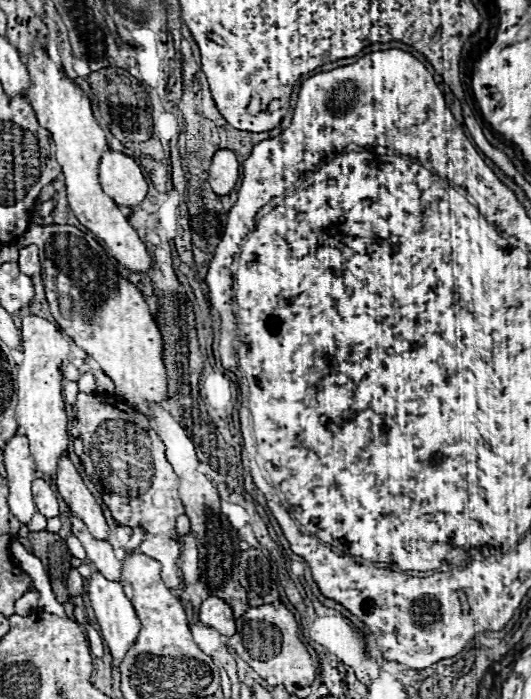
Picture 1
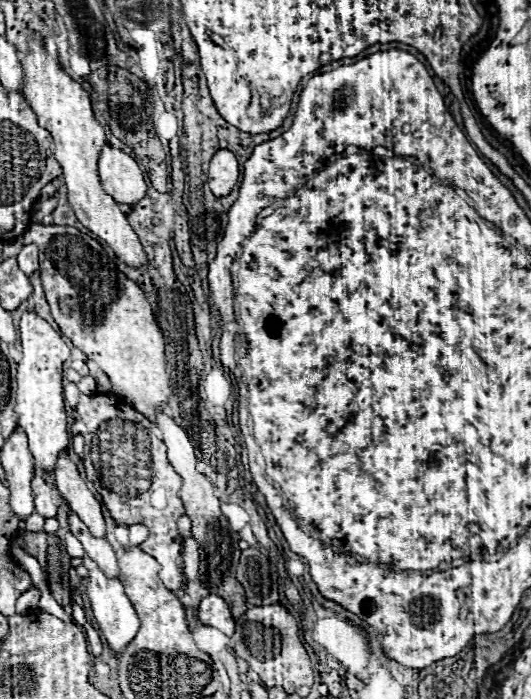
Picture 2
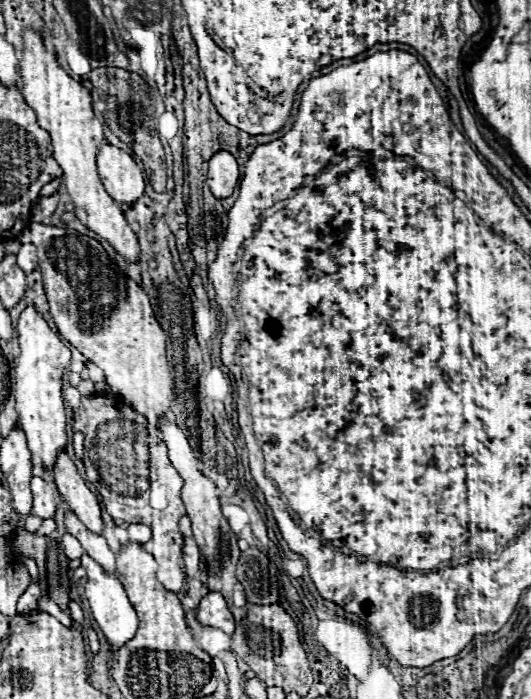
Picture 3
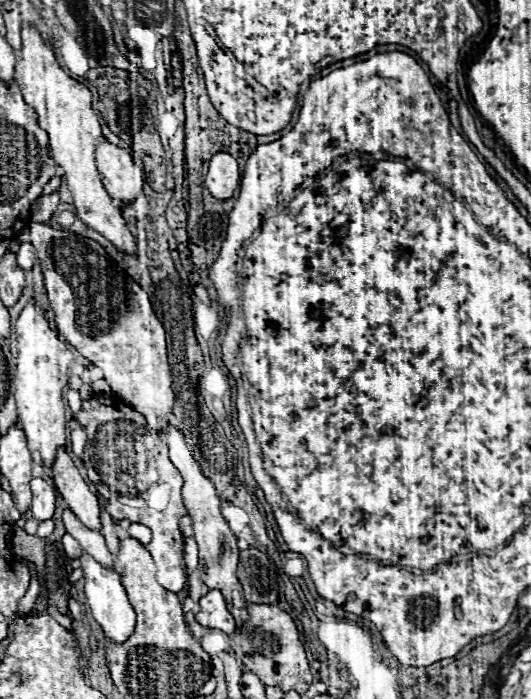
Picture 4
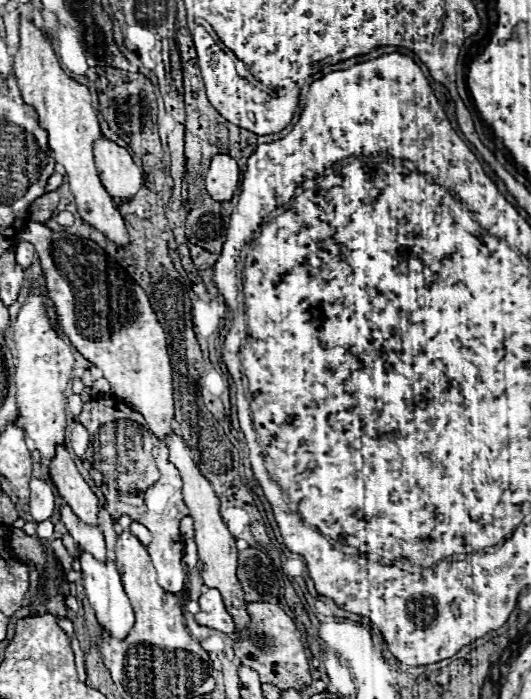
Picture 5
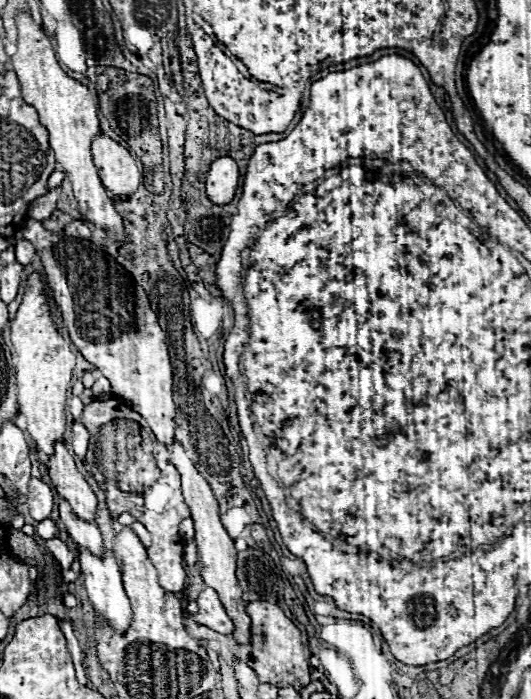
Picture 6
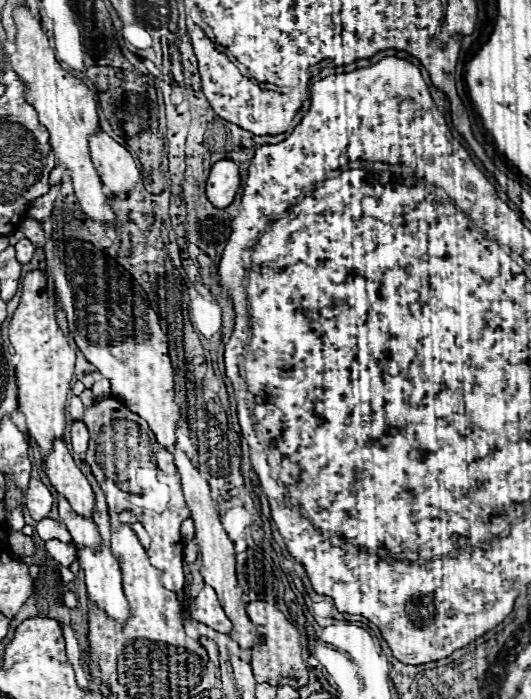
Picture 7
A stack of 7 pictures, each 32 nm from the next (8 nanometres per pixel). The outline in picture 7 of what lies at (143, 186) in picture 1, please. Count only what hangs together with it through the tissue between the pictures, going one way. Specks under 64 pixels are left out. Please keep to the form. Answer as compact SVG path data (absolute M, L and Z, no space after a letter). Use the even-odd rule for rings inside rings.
M96 130L88 144L92 162L106 190L110 194L130 192L140 180L140 170L136 168L132 154L102 130Z

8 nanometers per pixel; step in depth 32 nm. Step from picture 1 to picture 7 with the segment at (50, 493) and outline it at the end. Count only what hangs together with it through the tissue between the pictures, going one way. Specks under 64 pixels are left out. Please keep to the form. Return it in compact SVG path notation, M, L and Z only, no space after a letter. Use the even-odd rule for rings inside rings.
M30 478L30 486L26 490L26 506L30 516L34 520L46 518L52 510L52 504L54 504L54 498L50 490L38 478Z

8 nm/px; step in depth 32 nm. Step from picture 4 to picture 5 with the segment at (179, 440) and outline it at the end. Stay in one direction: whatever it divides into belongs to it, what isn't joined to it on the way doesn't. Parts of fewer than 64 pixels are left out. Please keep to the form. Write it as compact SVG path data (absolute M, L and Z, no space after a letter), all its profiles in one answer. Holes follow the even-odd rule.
M172 434L168 438L168 448L170 448L170 462L180 470L182 474L182 494L184 494L184 502L190 510L190 516L194 520L194 530L196 530L196 544L198 544L198 556L200 556L200 572L202 572L202 578L204 578L204 584L208 588L216 588L220 590L222 594L222 600L226 604L226 610L230 612L230 616L234 618L234 624L236 624L236 634L240 636L248 622L250 622L250 616L246 614L246 600L242 598L244 592L242 592L242 586L238 584L238 578L236 578L236 560L238 560L238 550L236 550L236 540L230 536L226 524L222 522L220 518L220 502L214 494L214 488L212 484L200 474L196 462L190 458L188 454L188 448L184 446L184 442Z

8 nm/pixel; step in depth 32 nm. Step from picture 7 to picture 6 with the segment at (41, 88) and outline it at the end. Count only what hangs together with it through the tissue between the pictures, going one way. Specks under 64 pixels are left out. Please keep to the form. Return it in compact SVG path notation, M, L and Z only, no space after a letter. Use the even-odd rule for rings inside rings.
M18 12L16 26L18 26L18 52L12 56L12 70L16 72L22 84L24 100L38 110L40 124L50 132L50 148L56 154L56 162L64 166L72 182L80 214L84 216L86 222L110 230L116 236L116 240L124 240L122 220L114 210L112 198L104 190L96 166L92 162L90 142L94 136L100 134L100 126L98 126L96 104L90 90L78 80L70 78L60 68L54 50L48 42L48 36L42 32L42 28L34 22L34 18L28 12Z

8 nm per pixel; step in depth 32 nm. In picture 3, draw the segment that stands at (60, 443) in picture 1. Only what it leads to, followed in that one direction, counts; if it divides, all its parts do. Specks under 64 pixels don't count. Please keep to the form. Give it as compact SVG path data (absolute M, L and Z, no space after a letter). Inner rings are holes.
M28 306L18 318L18 344L20 358L16 364L16 385L14 396L16 412L20 416L20 428L26 432L28 448L42 468L52 468L56 462L58 450L66 446L66 416L62 402L62 386L66 368L72 360L68 344L60 338L58 332L50 330L48 322L36 312L34 306Z

